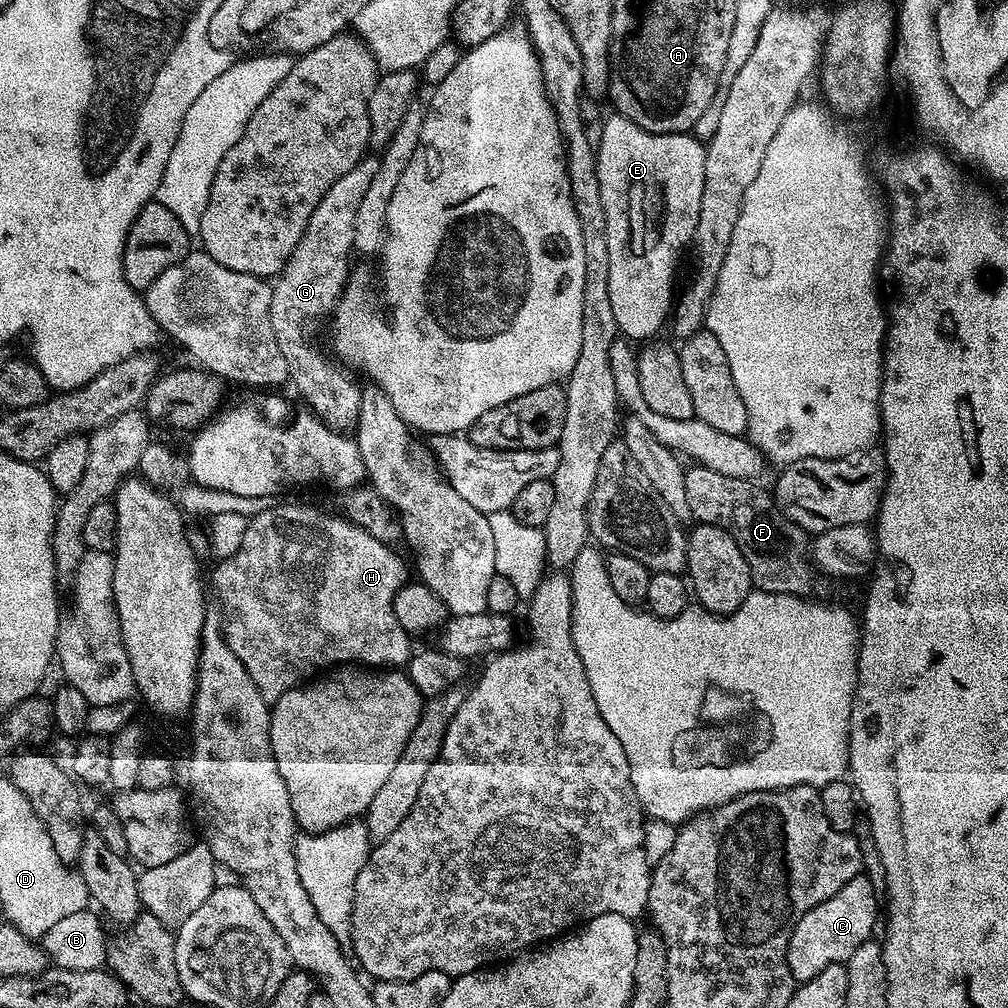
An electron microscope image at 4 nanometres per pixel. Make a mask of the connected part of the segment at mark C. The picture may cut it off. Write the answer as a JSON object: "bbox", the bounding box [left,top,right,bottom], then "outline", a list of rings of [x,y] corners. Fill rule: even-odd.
{"bbox":[786,875,878,982],"outline":[[[858,875],[838,894],[834,894],[826,902],[814,906],[794,926],[790,934],[790,942],[786,950],[786,962],[790,966],[790,974],[803,982],[814,978],[814,974],[822,974],[826,966],[831,964],[847,965],[850,954],[862,946],[862,942],[873,939],[876,928],[876,900],[878,893],[870,886],[870,878]]]}

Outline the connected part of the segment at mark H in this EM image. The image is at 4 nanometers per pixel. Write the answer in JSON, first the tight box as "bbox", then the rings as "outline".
{"bbox":[212,504,414,702],"outline":[[[280,504],[277,508],[264,508],[256,517],[253,515],[249,519],[246,535],[242,537],[242,546],[238,546],[238,550],[232,556],[223,557],[217,563],[220,565],[213,570],[212,588],[216,591],[217,602],[220,603],[218,611],[222,617],[226,642],[230,650],[238,654],[238,662],[242,662],[246,674],[250,674],[254,686],[258,686],[264,700],[274,702],[282,698],[286,690],[295,688],[297,684],[307,682],[333,666],[344,666],[349,662],[355,662],[360,666],[371,666],[376,670],[396,670],[407,665],[414,653],[413,637],[401,626],[398,618],[394,618],[392,603],[398,590],[409,583],[410,576],[407,566],[387,548],[388,546],[385,541],[372,536],[365,528],[359,528],[343,515],[327,516],[316,508],[303,508],[300,504]]]}

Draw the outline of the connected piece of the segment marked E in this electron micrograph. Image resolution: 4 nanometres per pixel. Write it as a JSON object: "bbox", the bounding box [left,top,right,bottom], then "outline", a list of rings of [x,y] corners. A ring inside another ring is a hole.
{"bbox":[594,114,706,342],"outline":[[[612,114],[606,120],[599,125],[600,140],[598,136],[594,147],[602,210],[606,210],[606,242],[610,246],[610,306],[621,337],[632,342],[648,342],[669,319],[677,291],[676,267],[680,264],[680,255],[687,248],[689,251],[696,238],[698,210],[702,210],[702,190],[706,182],[706,148],[692,134],[650,133],[619,114]]]}

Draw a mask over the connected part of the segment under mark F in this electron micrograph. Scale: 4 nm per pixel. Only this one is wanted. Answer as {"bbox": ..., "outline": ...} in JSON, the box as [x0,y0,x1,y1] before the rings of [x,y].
{"bbox":[684,466,814,597],"outline":[[[692,466],[684,473],[686,478],[686,502],[692,511],[692,520],[718,526],[738,542],[738,550],[742,550],[742,558],[746,558],[746,566],[750,566],[750,578],[753,589],[774,594],[790,594],[807,597],[812,588],[812,572],[814,565],[810,559],[810,536],[803,532],[794,522],[790,522],[776,507],[775,499],[768,496],[752,480],[730,478],[701,466]]]}

